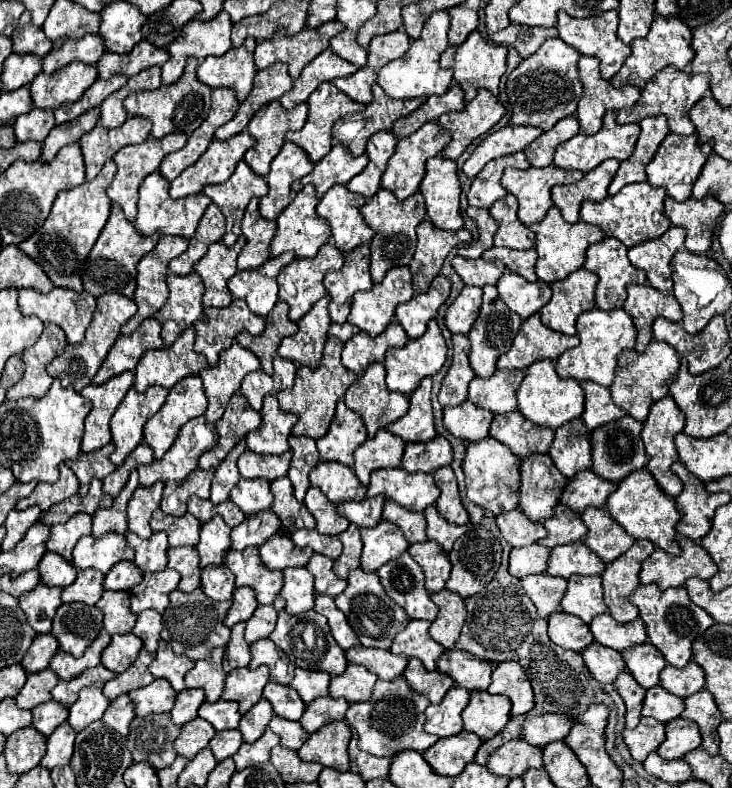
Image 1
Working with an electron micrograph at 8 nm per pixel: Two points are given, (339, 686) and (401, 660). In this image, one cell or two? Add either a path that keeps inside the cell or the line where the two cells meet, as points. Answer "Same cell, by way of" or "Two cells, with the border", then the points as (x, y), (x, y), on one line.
Two cells, with the border (349, 662), (363, 665), (368, 671), (371, 671), (379, 678)

